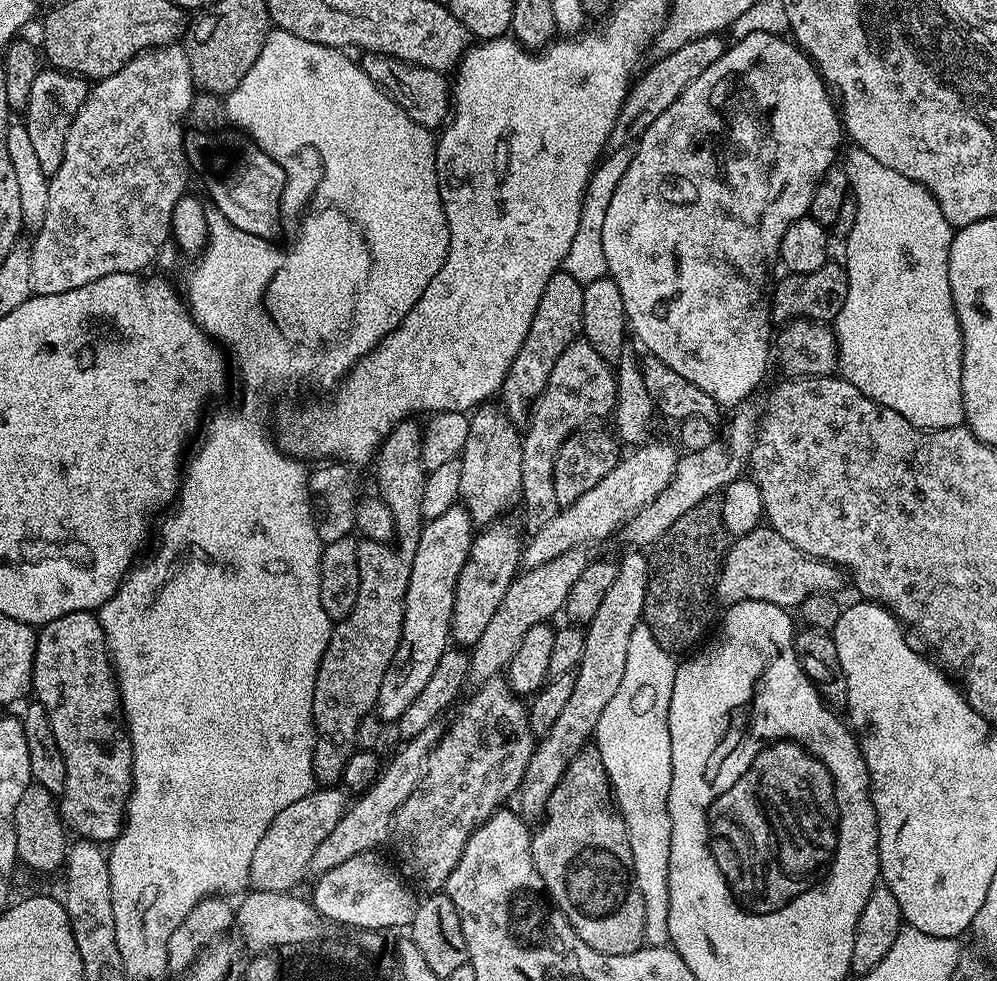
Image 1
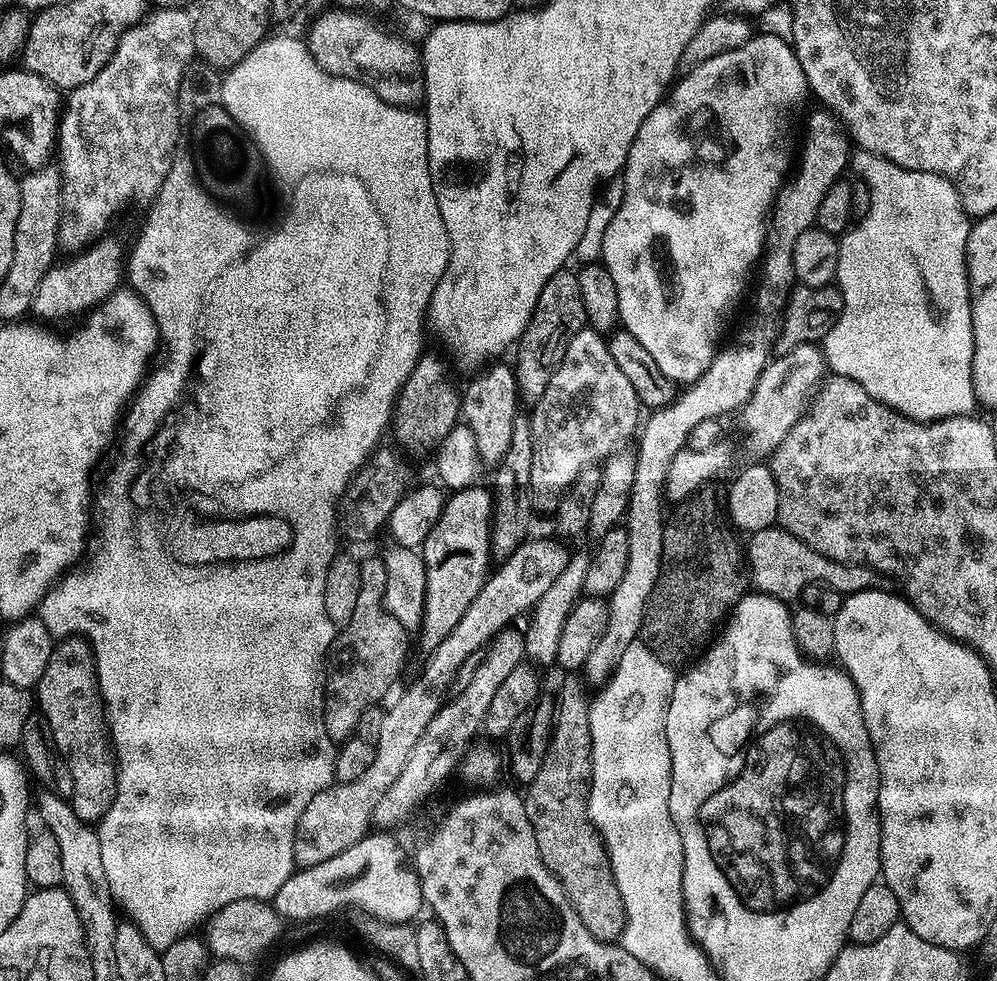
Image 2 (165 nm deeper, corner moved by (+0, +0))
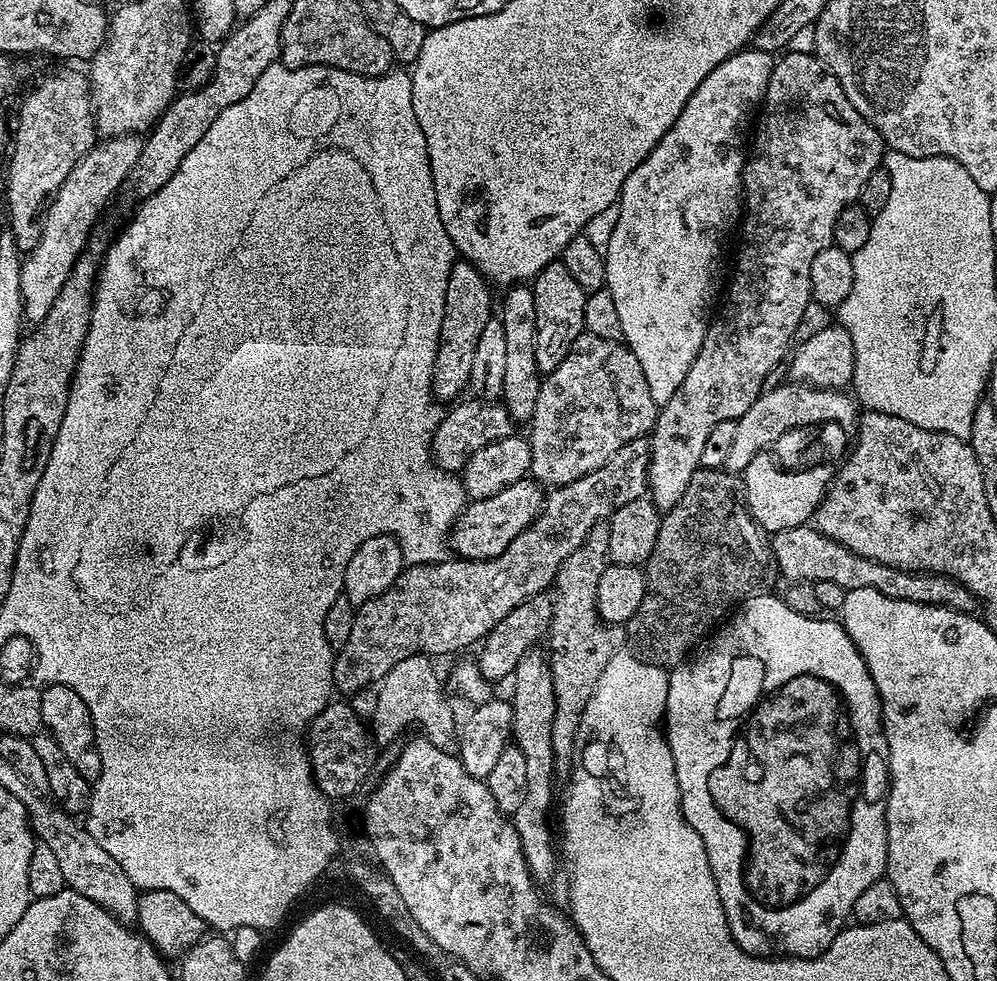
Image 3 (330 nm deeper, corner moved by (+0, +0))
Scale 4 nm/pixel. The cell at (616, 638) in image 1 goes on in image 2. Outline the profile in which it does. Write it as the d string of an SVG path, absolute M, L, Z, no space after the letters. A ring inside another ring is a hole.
M828 110L821 111L809 114L808 129L804 132L804 145L800 148L800 161L797 164L795 161L794 175L785 179L776 200L772 203L772 211L766 221L764 251L758 264L760 281L756 284L756 293L752 296L752 309L749 310L744 325L737 330L736 337L728 345L725 343L717 351L710 366L695 382L687 385L664 408L655 409L649 415L652 417L649 420L647 417L639 429L640 445L634 448L636 458L634 486L628 499L626 513L630 558L626 558L626 571L622 574L622 582L618 582L616 589L607 597L606 630L598 638L594 650L590 650L590 658L586 658L582 669L589 685L600 686L608 681L622 654L626 654L626 646L637 643L640 635L644 611L654 590L654 582L660 573L662 538L666 523L664 504L666 505L668 475L675 455L686 448L690 434L694 426L698 426L698 422L706 418L720 420L731 412L739 413L754 394L754 386L758 386L762 370L768 361L773 359L776 339L780 337L784 310L788 307L788 298L797 283L794 274L794 242L798 242L798 237L807 228L815 225L818 206L822 206L826 190L830 190L830 186L834 186L836 181L845 175L844 171L849 171L850 161L854 155L850 133L839 116Z

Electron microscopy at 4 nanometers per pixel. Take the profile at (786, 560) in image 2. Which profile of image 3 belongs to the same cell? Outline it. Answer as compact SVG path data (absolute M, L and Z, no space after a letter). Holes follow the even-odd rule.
M812 526L787 528L771 537L772 558L776 561L776 571L788 582L817 584L818 582L838 582L846 590L853 588L873 588L882 595L895 600L909 600L915 604L934 604L941 608L951 608L954 612L972 614L977 611L978 602L972 593L949 576L938 576L934 572L903 572L901 568L891 568L874 562L870 558L856 556L838 542L826 538Z

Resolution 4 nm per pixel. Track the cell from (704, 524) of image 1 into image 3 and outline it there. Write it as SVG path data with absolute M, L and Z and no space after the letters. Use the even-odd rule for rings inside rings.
M697 468L682 498L678 498L676 505L663 513L654 550L643 565L646 592L642 606L638 606L634 618L630 618L626 625L626 644L631 654L644 664L671 670L685 663L687 656L684 655L700 639L703 641L733 609L754 596L771 593L778 581L778 573L769 541L763 538L761 529L748 510L743 479L735 472Z

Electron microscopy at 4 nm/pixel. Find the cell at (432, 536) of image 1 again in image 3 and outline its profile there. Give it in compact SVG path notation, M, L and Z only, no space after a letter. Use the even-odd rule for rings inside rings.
M531 478L514 482L514 486L506 486L506 490L498 490L490 498L471 501L464 511L457 515L450 529L450 548L457 557L465 560L489 560L500 556L522 530L526 530L534 522L534 518L544 506L546 492L541 485Z

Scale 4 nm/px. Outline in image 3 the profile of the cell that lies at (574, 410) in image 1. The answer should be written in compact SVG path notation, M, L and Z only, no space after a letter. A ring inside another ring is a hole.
M584 332L570 346L566 358L553 372L541 379L538 402L530 421L532 436L531 479L541 486L569 484L602 466L618 449L634 438L651 433L656 422L658 405L650 398L642 362L621 341L607 340Z

